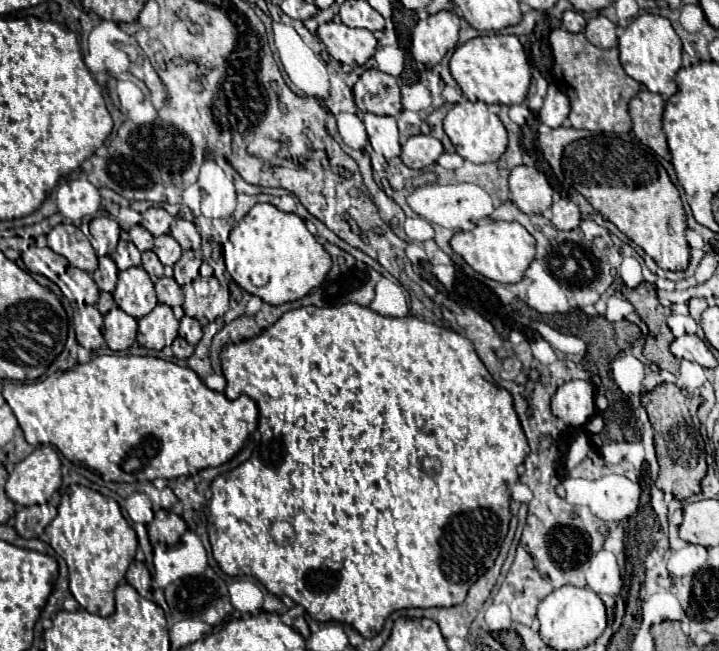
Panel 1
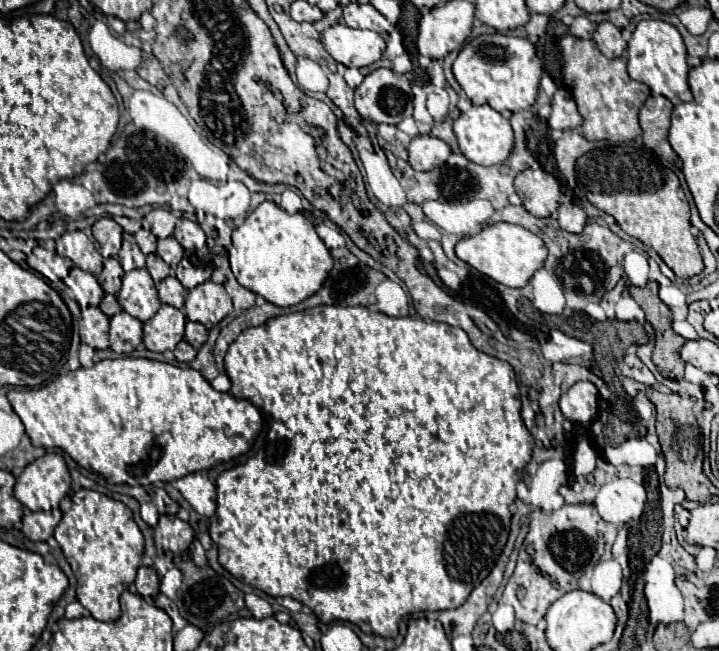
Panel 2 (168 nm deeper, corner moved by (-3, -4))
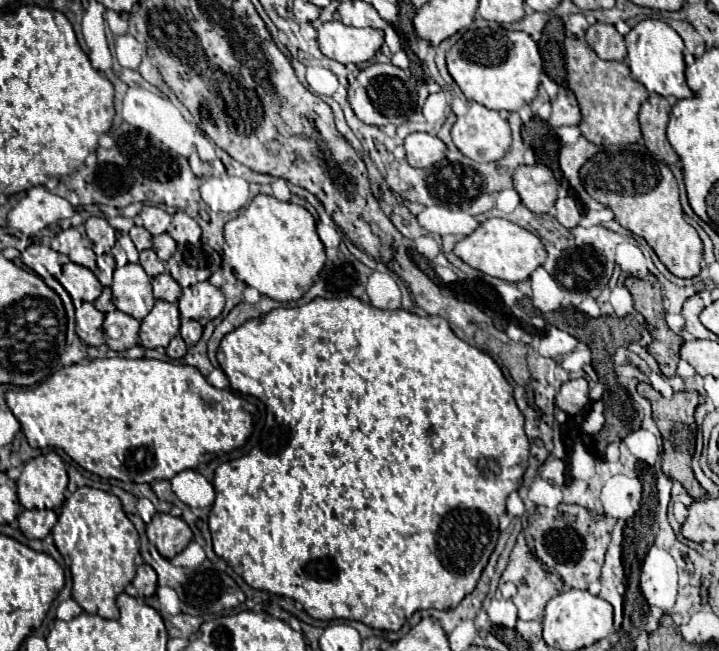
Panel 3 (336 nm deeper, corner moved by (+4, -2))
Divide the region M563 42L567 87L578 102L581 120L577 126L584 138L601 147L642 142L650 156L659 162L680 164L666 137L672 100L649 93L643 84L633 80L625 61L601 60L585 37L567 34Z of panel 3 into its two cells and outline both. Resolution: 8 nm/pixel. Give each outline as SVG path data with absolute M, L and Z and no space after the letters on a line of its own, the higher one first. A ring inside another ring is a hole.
M567 34L563 42L567 87L578 102L581 120L577 126L584 138L601 147L642 142L639 111L649 97L649 90L633 80L625 61L601 60L585 37Z
M649 93L639 111L642 144L650 156L667 165L680 164L679 156L666 137L671 105L672 100Z

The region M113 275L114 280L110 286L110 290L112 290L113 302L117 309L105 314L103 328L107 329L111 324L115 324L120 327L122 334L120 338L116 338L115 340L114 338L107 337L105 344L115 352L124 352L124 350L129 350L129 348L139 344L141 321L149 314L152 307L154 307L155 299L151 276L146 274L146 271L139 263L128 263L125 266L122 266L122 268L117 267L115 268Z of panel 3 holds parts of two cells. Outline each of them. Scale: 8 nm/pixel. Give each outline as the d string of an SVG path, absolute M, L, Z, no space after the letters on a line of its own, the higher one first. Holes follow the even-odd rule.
M139 263L117 267L113 275L110 290L115 307L142 321L155 304L151 276Z
M116 309L113 310L113 312L105 314L103 328L107 329L111 324L119 326L122 331L120 338L116 338L115 340L114 338L107 337L105 344L108 345L111 350L114 350L115 352L124 352L124 350L129 350L129 348L139 344L141 321Z

